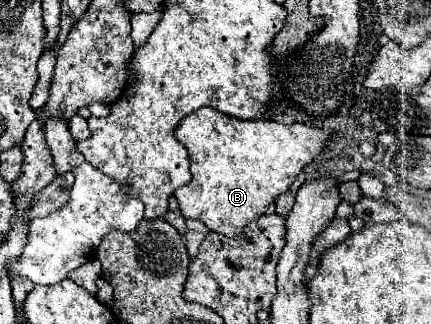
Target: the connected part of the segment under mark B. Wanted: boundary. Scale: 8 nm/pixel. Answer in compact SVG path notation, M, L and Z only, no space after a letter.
M212 108L188 114L176 128L176 138L188 148L192 172L192 182L174 192L182 216L200 220L212 232L228 238L240 236L244 226L262 216L308 164L322 158L324 144L332 134L302 123L286 126L268 118L234 120Z

